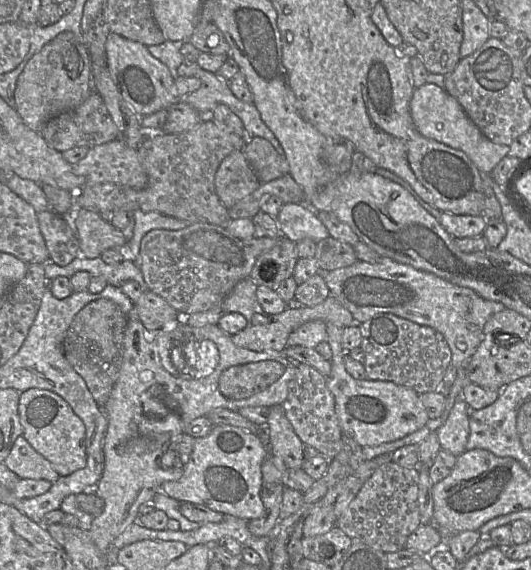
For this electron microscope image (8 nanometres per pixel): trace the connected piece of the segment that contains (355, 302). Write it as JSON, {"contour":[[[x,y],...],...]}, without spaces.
{"contour":[[[381,257],[375,263],[357,260],[348,267],[323,273],[330,295],[337,298],[353,315],[355,324],[361,324],[380,313],[391,313],[419,325],[429,326],[440,332],[448,343],[452,353],[451,364],[466,370],[471,356],[484,339],[485,323],[492,315],[505,309],[502,303],[483,299],[470,288],[454,285],[433,273],[415,269],[387,257]]]}

